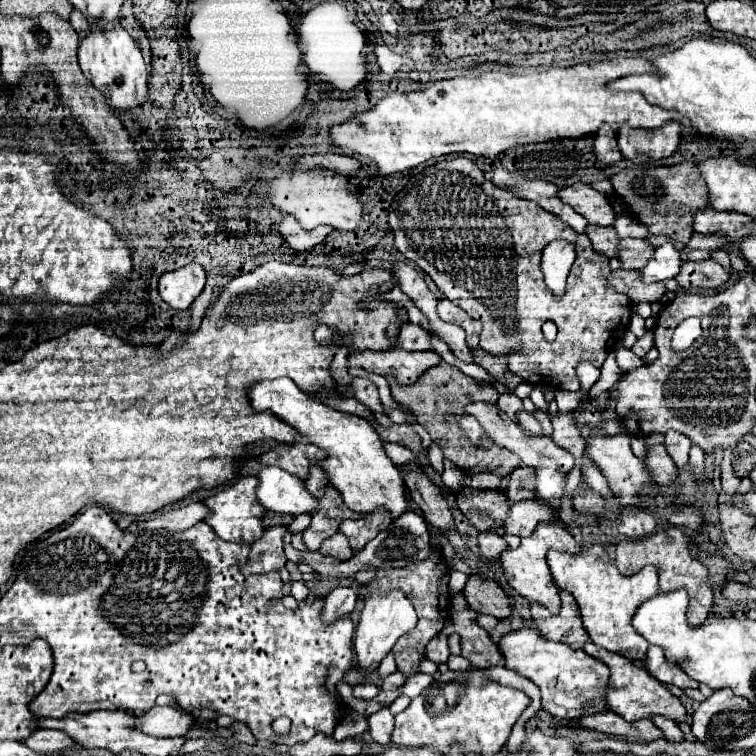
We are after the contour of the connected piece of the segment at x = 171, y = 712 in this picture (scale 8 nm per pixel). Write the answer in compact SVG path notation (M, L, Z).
M154 705L152 709L138 715L134 729L152 737L180 737L192 727L192 721L192 715L180 707Z

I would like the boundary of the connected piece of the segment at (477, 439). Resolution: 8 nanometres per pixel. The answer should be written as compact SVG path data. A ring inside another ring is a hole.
M456 415L456 421L472 445L482 445L482 441L484 441L482 437L488 437L488 433L484 431L484 427L480 425L480 421L474 415Z

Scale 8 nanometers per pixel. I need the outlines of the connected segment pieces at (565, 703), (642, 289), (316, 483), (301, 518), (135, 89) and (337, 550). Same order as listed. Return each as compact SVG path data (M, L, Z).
M536 629L510 631L500 639L500 653L504 657L504 667L518 671L522 677L534 681L542 693L542 709L558 719L578 719L584 713L598 713L606 709L606 685L608 667L594 657L586 655L582 649L574 651L564 643L554 643L544 639Z
M628 269L612 271L612 275L608 277L608 285L614 287L618 293L626 293L632 303L642 303L642 301L654 303L660 301L662 295L666 293L664 283L644 285L638 271L628 271Z
M310 467L308 469L308 477L304 479L304 487L308 489L310 495L314 495L316 499L320 499L324 495L324 485L328 485L328 479L326 475L322 475L320 467Z
M301 514L295 516L292 523L288 526L288 530L294 533L302 533L305 529L309 527L311 523L311 516L308 514Z
M116 21L112 29L102 29L98 25L90 25L86 35L80 39L78 47L78 63L86 79L94 83L112 109L132 109L146 101L146 85L148 85L148 67L138 47L138 41L128 35L128 31Z
M334 533L332 537L328 537L322 547L318 549L322 555L328 555L328 557L336 557L340 561L346 561L354 555L354 551L350 551L350 545L348 545L348 539L342 535L342 533Z

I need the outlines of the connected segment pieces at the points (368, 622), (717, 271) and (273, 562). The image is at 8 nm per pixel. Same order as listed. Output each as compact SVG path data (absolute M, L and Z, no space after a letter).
M400 589L386 593L374 591L368 599L364 599L364 609L360 613L360 623L354 635L354 651L358 651L356 655L358 667L364 671L370 667L370 671L374 671L386 657L386 653L390 653L394 643L414 627L416 627L416 611L412 607L412 601Z
M714 259L682 261L680 273L674 279L686 291L716 291L730 279L730 273Z
M268 527L264 535L252 543L250 557L244 565L244 575L252 573L266 573L266 571L278 571L284 567L286 557L282 551L282 535L286 533L286 527Z

